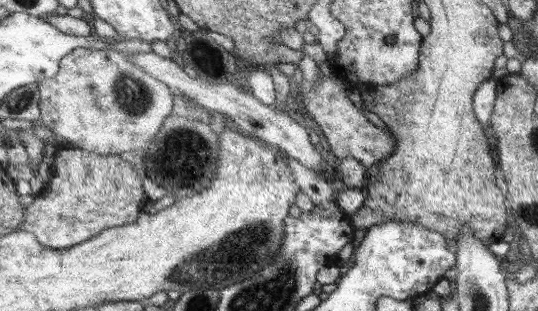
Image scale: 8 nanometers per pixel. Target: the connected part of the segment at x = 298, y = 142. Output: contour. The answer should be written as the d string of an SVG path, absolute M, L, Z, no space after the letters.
M152 52L135 54L124 53L124 55L126 55L128 61L140 67L141 71L162 81L165 85L169 85L169 88L173 87L173 90L177 93L179 92L182 97L187 96L188 99L199 104L210 113L222 113L227 120L235 123L244 133L249 133L254 137L258 137L260 140L264 141L265 144L268 144L269 147L272 146L279 149L279 151L285 153L289 158L296 160L317 173L321 157L312 147L305 126L300 120L289 115L285 110L275 111L272 106L261 103L253 94L245 93L245 91L241 91L239 87L235 87L234 83L233 85L231 85L231 83L225 83L225 85L211 85L211 83L207 83L203 78L191 79L191 77L188 77L175 62L171 61L169 58L161 58L159 55L153 54Z

